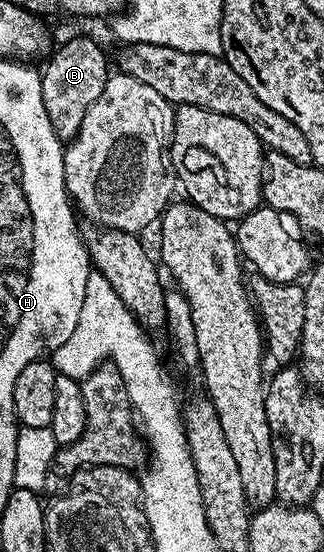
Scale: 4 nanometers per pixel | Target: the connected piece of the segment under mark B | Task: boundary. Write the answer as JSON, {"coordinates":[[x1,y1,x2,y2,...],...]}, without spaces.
{"coordinates":[[69,39,57,52,55,51,48,56,49,64,41,71,43,105,47,109,47,117,51,117,51,129,55,129,61,140,68,141,79,133,79,125,83,125,83,117,87,117,87,109,91,109,91,105,99,101,99,93,103,93,111,74,111,63,110,60,109,63,105,60,104,49,93,39]]}

